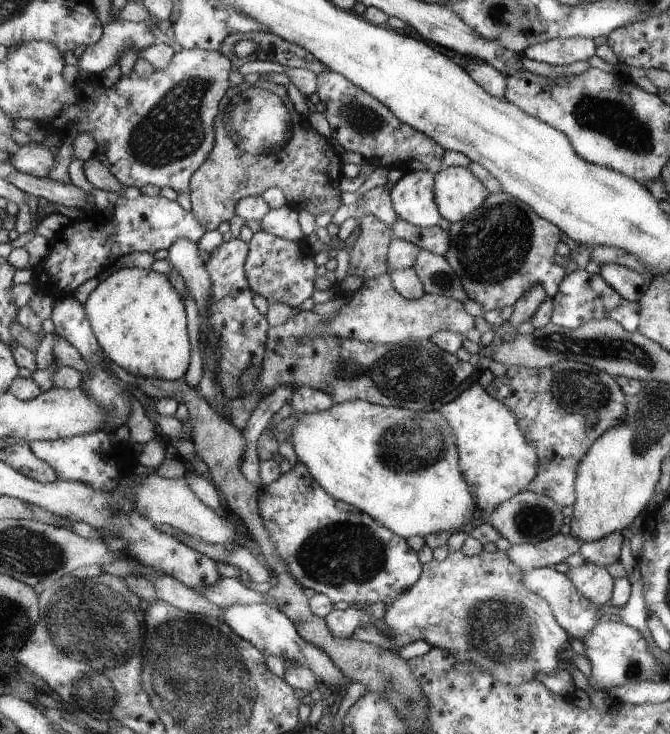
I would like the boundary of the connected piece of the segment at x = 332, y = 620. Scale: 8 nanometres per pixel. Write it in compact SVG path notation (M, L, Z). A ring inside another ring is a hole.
M355 606L346 610L332 610L324 619L329 626L330 633L340 639L352 639L358 626L373 625L372 615L364 610L357 610Z

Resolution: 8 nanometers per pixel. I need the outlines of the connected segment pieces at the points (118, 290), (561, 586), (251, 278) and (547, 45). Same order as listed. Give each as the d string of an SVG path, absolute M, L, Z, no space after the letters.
M124 268L100 282L84 303L104 357L137 379L178 381L190 364L186 312L167 276L151 269Z
M554 567L532 568L522 571L522 584L537 593L553 610L553 616L557 618L558 625L564 628L572 638L582 641L598 625L600 609L592 604L588 598L582 596L566 574L557 572Z
M260 231L253 234L252 240L247 243L250 248L248 258L244 262L248 288L264 297L269 304L280 302L294 309L312 297L314 294L314 278L317 269L314 263L315 254L306 242L291 242L279 238L268 232Z
M580 37L578 39L552 39L544 43L530 46L522 55L530 60L548 63L552 66L587 61L597 52L594 39Z

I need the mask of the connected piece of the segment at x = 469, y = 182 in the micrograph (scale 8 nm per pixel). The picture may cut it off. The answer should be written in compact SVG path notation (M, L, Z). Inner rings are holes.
M464 166L441 169L435 174L433 186L437 208L451 223L467 219L490 194L476 174Z

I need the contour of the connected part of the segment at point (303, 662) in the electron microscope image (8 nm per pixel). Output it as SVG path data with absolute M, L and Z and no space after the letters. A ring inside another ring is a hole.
M256 602L256 604L234 604L228 608L220 607L220 610L222 610L222 621L231 626L238 637L256 645L266 656L288 658L304 668L310 668L316 676L316 681L321 683L323 691L330 697L331 702L343 698L351 681L341 672L337 664L334 664L328 653L301 637L292 620L276 606Z

